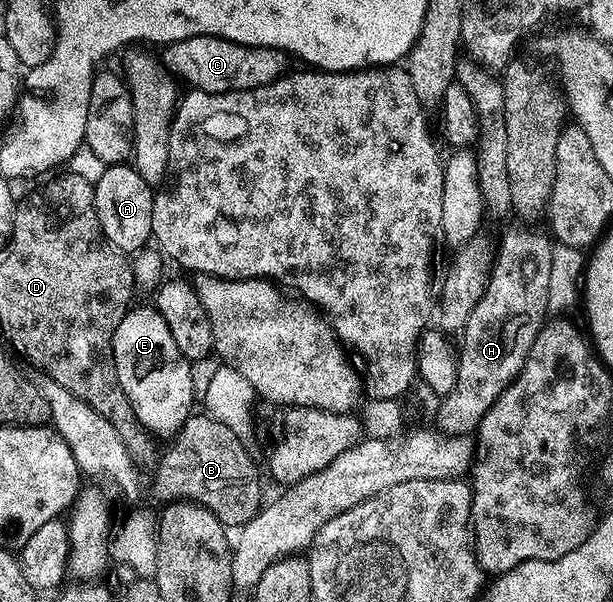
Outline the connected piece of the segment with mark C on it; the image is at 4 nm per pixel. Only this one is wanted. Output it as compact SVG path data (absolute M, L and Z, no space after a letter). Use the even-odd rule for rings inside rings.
M200 35L168 44L164 48L163 62L180 80L186 79L190 88L198 91L231 93L246 91L273 83L286 74L290 56L274 47L248 47L217 35Z

